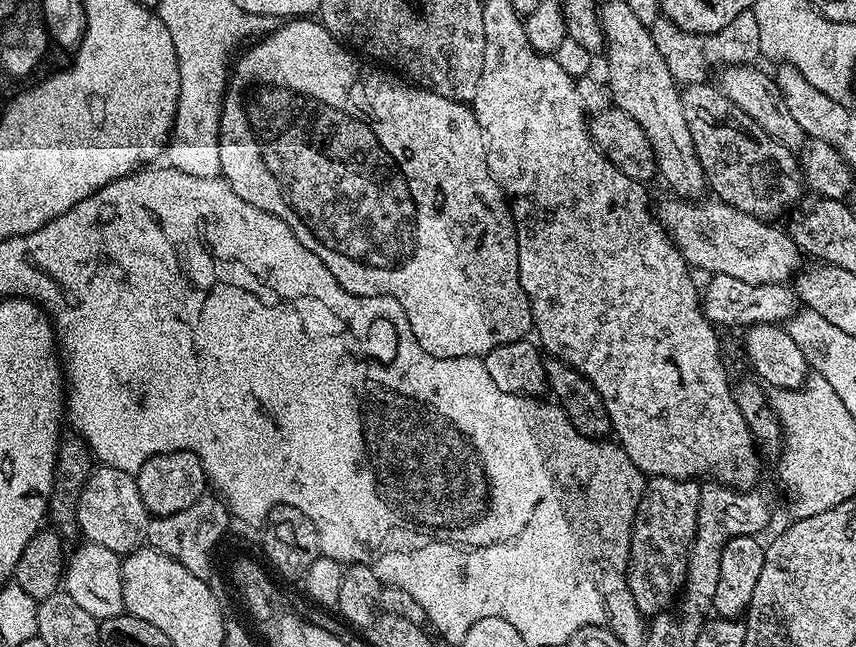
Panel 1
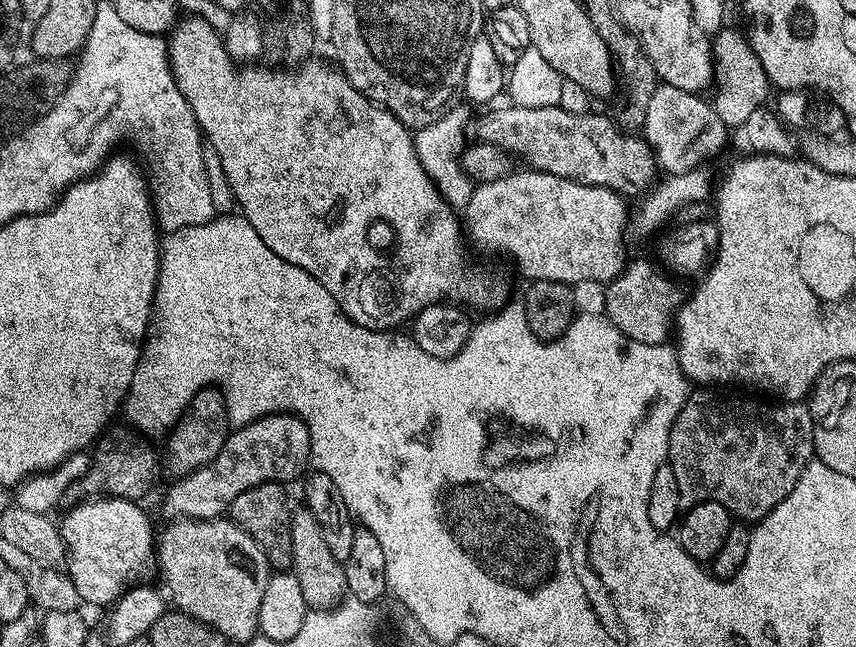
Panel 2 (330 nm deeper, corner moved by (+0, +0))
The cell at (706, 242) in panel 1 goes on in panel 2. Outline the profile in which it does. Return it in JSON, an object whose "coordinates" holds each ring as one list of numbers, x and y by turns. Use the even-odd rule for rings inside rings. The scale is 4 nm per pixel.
{"coordinates":[[514,170,510,175,506,178,498,178,494,182,486,182,485,184,476,184,472,189,472,197,470,198,470,202,468,203,468,207,463,209,462,216,466,221,466,232,472,235,472,240,477,244,480,248,485,248,488,252,496,252,501,248,502,251,505,252,506,255,512,259,512,264,517,268,518,271,521,272,522,275,528,276,527,279,529,281,534,280,549,280,550,282,562,282,563,284,571,284,573,286,579,286,579,284,584,284,587,280,593,280,594,283,600,284,599,286,607,285,609,280,613,280,619,272,621,272,626,263,626,257,624,257,624,228,626,232,626,225,630,220,630,208,627,208,625,197,621,196,620,193,612,191,611,188,599,188,598,186,586,186,585,184,579,184,578,182,574,182,573,180,567,180,566,178,558,178,554,174,550,174,549,172,537,172,535,170,523,170,524,172,520,172,520,170]]}

